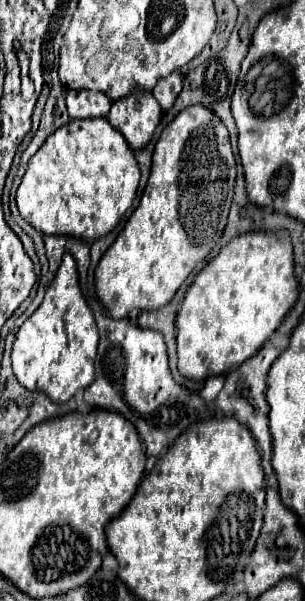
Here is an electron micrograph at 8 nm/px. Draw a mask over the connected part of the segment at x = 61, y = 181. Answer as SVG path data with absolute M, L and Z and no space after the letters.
M105 118L69 120L31 156L17 188L17 208L43 234L67 234L93 242L117 226L131 206L137 186L137 160L117 128Z

